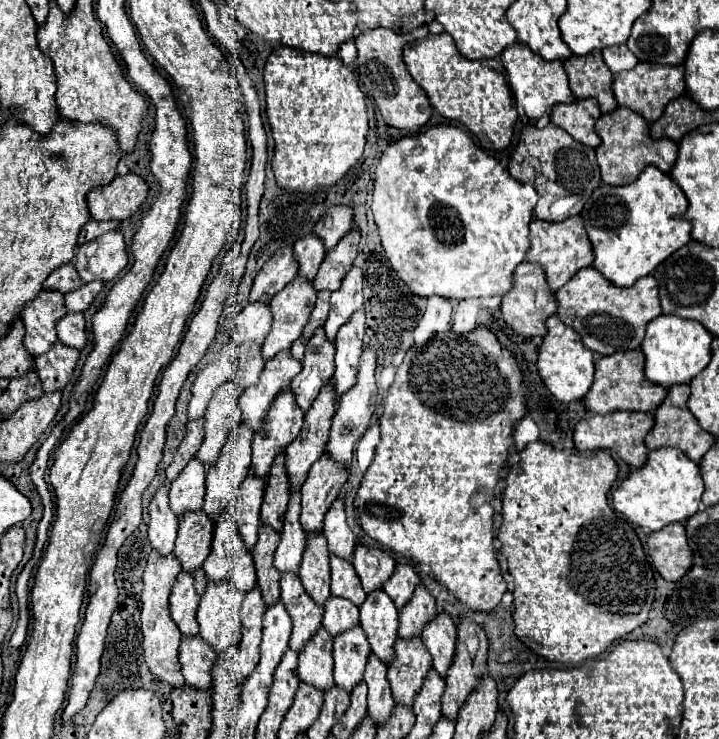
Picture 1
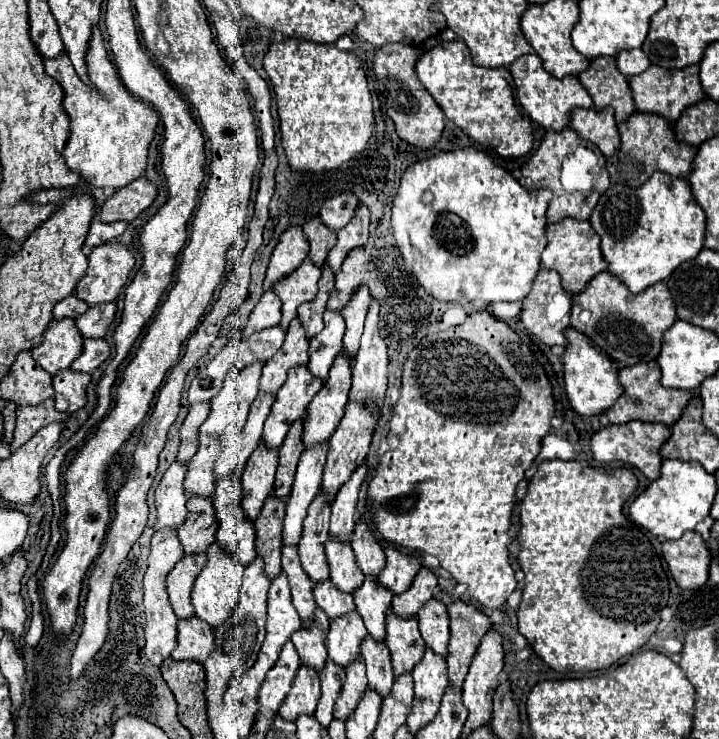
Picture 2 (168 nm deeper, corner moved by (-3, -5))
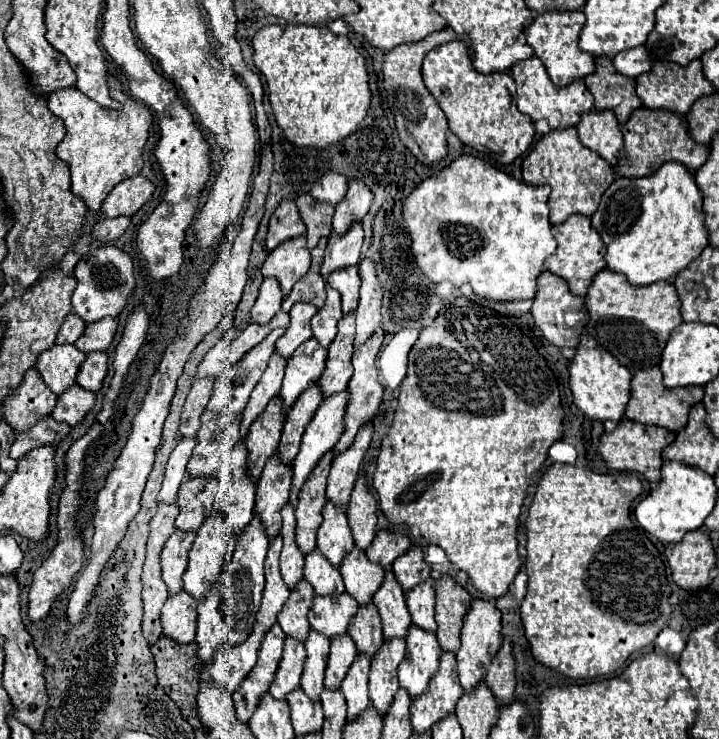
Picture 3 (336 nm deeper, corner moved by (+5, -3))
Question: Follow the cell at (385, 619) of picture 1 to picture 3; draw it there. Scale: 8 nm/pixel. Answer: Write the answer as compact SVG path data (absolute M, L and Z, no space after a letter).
M357 546L343 558L341 576L347 592L357 600L359 606L369 604L373 594L383 582L381 566L377 566L375 562L369 562L365 558L365 552L357 550Z

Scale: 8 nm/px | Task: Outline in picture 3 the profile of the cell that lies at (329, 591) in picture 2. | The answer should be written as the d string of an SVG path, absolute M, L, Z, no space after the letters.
M313 550L305 556L305 580L315 588L317 594L341 594L345 592L345 586L343 586L343 578L339 574L339 568L335 568L333 564L327 562L327 558Z

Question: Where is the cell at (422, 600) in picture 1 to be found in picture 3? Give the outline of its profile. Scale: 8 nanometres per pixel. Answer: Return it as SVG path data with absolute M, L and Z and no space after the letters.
M411 546L397 562L393 562L393 570L397 580L405 592L409 592L417 582L425 582L431 576L431 566L423 560L423 550L419 546Z

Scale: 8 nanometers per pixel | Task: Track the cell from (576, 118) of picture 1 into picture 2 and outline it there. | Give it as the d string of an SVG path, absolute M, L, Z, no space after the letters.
M577 108L571 112L569 128L575 130L583 140L597 144L605 158L617 154L619 150L619 132L613 118L613 108Z

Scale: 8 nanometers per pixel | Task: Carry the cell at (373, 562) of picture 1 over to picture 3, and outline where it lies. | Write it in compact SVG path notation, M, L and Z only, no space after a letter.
M359 472L355 488L351 492L351 502L347 506L349 526L355 538L355 546L365 550L377 532L377 502L369 492L365 472Z

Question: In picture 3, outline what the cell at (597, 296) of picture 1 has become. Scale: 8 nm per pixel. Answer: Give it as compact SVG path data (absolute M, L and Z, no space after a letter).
M607 268L593 278L587 292L587 312L587 334L629 370L659 366L671 330L683 322L681 300L671 282L661 280L649 286L633 286L625 276Z

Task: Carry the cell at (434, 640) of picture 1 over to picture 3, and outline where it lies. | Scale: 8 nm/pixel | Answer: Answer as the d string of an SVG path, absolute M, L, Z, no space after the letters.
M421 582L407 592L407 608L411 620L423 630L437 630L435 624L435 588L431 582Z

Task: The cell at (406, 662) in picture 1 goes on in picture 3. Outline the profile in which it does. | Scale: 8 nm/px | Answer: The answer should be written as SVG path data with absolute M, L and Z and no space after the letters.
M385 570L385 582L373 596L373 604L379 608L379 616L383 622L383 636L389 638L405 638L407 628L411 626L411 616L405 604L405 592L401 590L393 570Z

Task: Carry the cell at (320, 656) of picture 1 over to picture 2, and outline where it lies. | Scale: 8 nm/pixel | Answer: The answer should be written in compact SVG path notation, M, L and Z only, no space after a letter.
M321 608L315 610L315 620L309 628L301 628L291 636L291 642L295 644L301 664L313 668L315 672L321 672L327 664L327 648L325 648L325 636L329 632L329 618Z

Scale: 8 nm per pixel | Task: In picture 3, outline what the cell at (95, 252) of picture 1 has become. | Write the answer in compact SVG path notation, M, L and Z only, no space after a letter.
M101 246L85 254L75 266L75 278L77 278L77 288L73 292L73 310L87 324L97 322L105 316L117 318L127 306L129 298L133 296L137 284L131 256L115 246Z

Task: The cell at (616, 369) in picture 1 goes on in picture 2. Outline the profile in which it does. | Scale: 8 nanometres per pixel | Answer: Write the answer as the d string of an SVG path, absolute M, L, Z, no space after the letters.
M655 360L651 362L639 362L635 366L627 366L619 370L619 382L623 388L623 394L615 400L615 404L605 412L609 422L613 424L625 424L631 420L643 420L643 422L661 422L665 426L671 426L683 412L685 404L693 398L695 392L681 392L681 390L669 390L659 384L661 372Z

